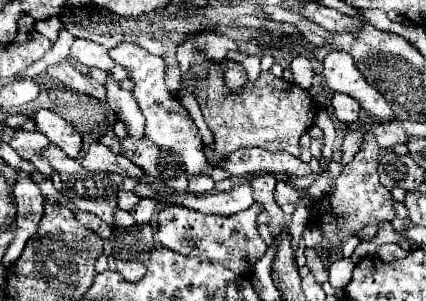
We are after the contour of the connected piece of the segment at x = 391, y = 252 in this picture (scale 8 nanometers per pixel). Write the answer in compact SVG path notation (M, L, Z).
M382 245L376 251L376 257L382 261L394 261L394 259L402 259L406 255L408 255L408 251L404 251L400 245Z

